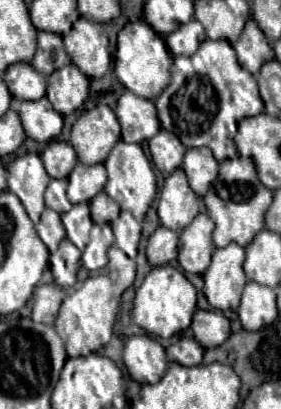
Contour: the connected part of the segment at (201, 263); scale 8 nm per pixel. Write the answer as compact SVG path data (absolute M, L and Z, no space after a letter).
M199 213L197 219L185 227L185 231L181 231L177 261L187 273L203 275L209 267L209 259L215 249L211 241L213 227L215 223L205 213Z

